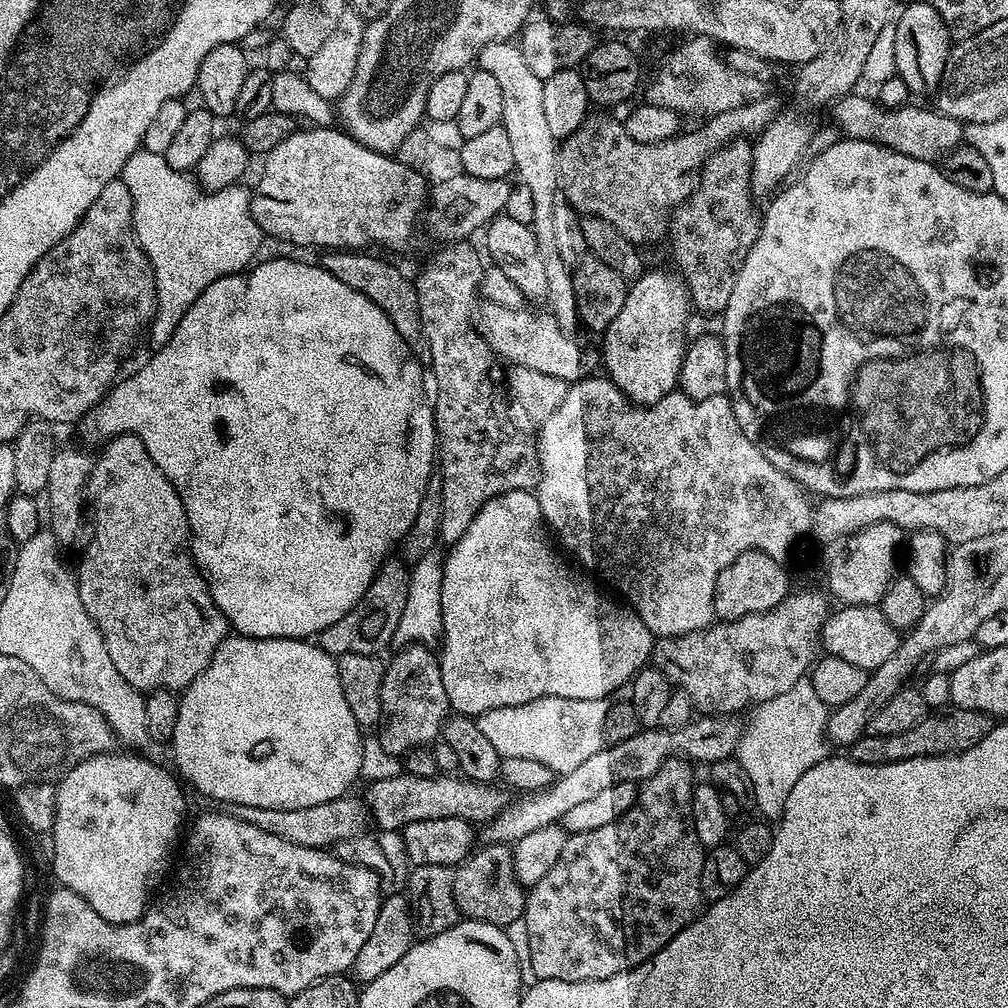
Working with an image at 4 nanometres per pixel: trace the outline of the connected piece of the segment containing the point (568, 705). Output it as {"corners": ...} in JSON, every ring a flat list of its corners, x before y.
{"corners":[[538,698,523,710,505,715,508,717,500,724,504,737,498,740,501,757,535,758,537,762,546,762,553,774,574,770,585,750,587,754,598,754,598,750,605,747,608,705,609,701,605,698]]}

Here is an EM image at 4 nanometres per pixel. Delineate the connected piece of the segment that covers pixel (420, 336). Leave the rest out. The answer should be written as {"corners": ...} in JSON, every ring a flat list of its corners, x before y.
{"corners":[[328,250,319,257,318,263,325,268,338,282,346,282,352,290,358,290,374,306,378,306,388,315,390,322,394,322,394,330,398,330,406,346,416,355,417,360,428,362,432,359,432,351,424,337,424,323,422,314,418,310,418,294,415,283,400,268,395,268,388,260,380,256,371,256,368,250]]}

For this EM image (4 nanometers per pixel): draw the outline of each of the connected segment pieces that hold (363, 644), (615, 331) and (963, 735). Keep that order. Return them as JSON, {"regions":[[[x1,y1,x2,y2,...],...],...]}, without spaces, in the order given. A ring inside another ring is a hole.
{"regions":[[[385,559,370,582,366,594,350,610,350,614,342,614,334,626,318,633,318,647,326,654,338,657,344,654,362,654,375,656,383,653,383,648,396,639,398,622,402,622,402,610,406,610,406,594,410,594,409,565,403,559]],[[675,271,651,272,631,281,626,298,622,302,622,310,618,310,618,318,610,322,610,326,603,332,604,356,602,352,602,368,607,379,613,380,633,404,649,405,669,396,677,391,680,383,680,367,684,361,686,339,684,331,688,328,688,312,690,313,690,297,688,286]],[[949,706,943,710,933,711,924,717,918,726,906,730,902,734,889,736,863,735,860,741,851,745,851,759,859,760,862,764,894,764,903,765,919,756,957,756,959,752,970,750,990,734,994,727,993,717,978,710,966,710]]]}

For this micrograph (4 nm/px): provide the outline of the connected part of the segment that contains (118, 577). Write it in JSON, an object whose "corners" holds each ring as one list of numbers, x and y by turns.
{"corners":[[125,432,118,436,113,436,107,441,104,453,95,457,92,465,92,478,90,481,90,508,96,511,96,529,91,529,90,539,87,541,88,549,84,552,84,557,80,560,80,572,78,571,78,583,80,586,80,597,82,606,86,606,86,614,98,626,102,638,106,642,106,650,110,654,110,662,118,666,118,674,130,682,142,694,149,694,160,689,167,689,172,693,179,693,185,688,189,688,206,670,206,666,214,658,218,646,226,639,230,632,228,620,224,617,224,611,216,605,214,598,210,594,208,584,204,581,204,575,197,568,195,560,190,551,190,533,188,531,188,519,186,510,182,506,182,498,176,493,176,487,158,470,154,458,146,450,142,438,138,438,132,432]]}

